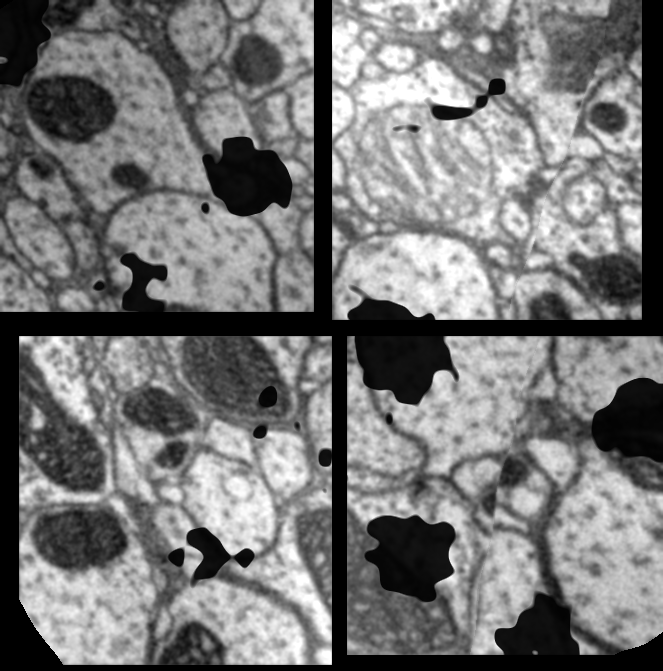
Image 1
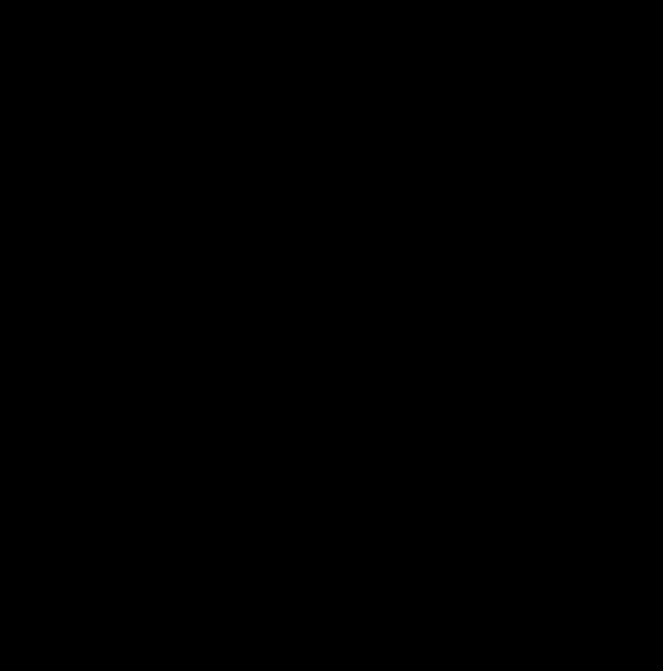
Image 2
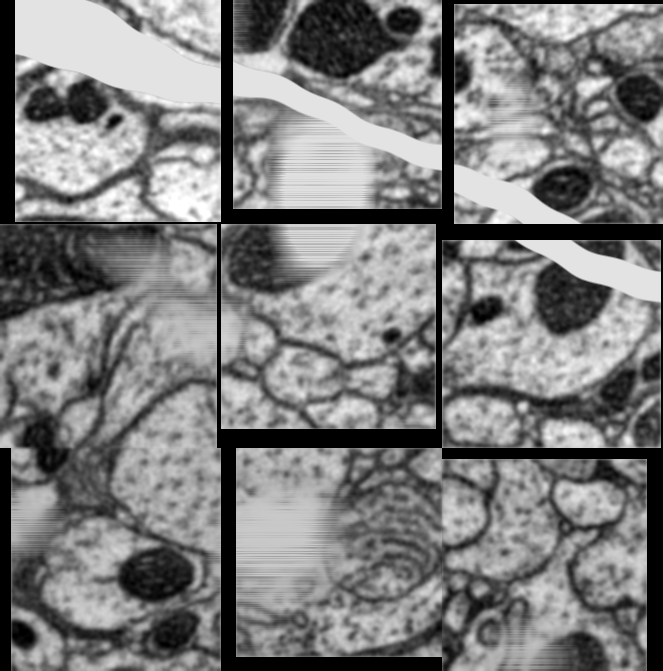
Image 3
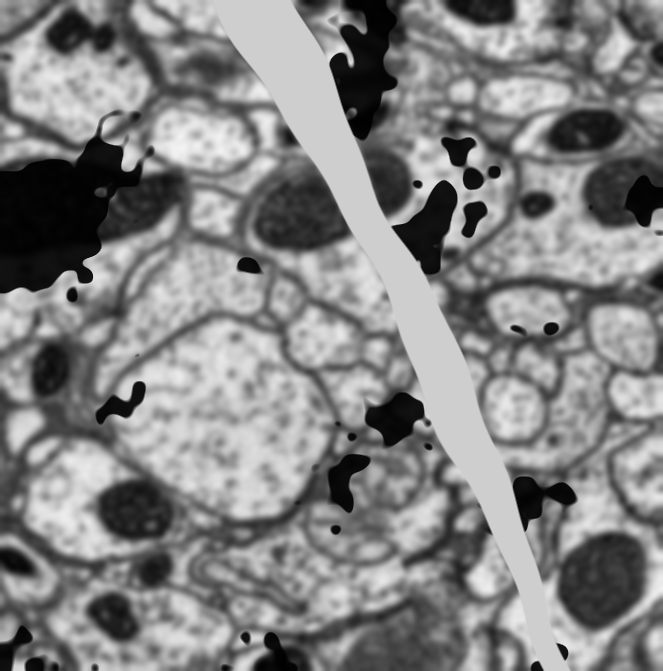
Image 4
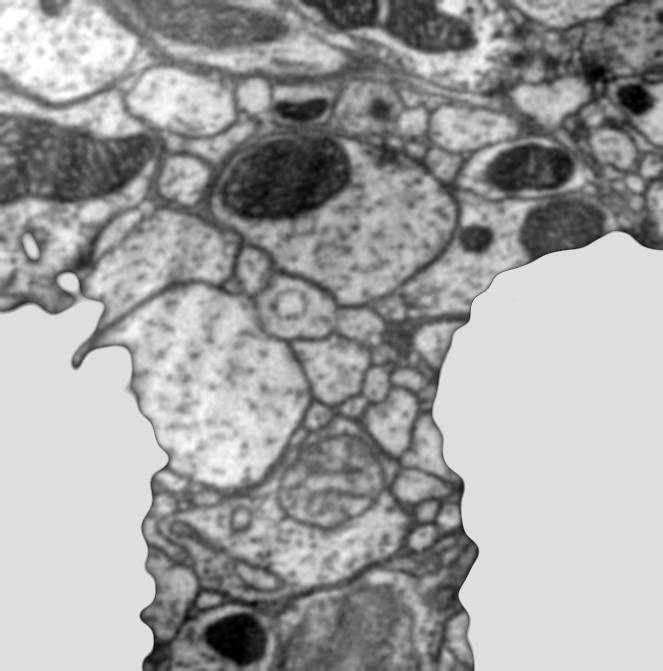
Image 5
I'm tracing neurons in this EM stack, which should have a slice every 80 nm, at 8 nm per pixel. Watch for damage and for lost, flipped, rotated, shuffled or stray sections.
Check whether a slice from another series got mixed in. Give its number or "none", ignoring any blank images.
none

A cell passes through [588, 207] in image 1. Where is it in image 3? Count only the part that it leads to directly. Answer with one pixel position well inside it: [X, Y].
[340, 624]

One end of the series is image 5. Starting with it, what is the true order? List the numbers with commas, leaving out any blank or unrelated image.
5, 4, 3, 1

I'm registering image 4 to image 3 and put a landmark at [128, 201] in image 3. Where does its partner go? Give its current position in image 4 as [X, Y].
[134, 146]

